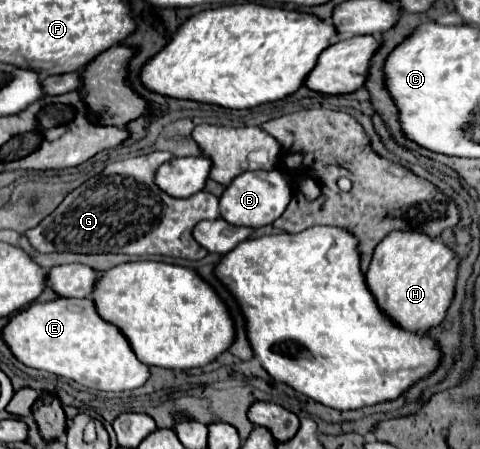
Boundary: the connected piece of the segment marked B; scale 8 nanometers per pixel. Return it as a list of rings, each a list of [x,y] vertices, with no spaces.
[[[256,170],[256,172],[242,172],[222,194],[220,198],[220,212],[222,218],[234,226],[252,226],[260,228],[272,224],[288,206],[290,202],[290,182],[288,176],[280,170]]]

